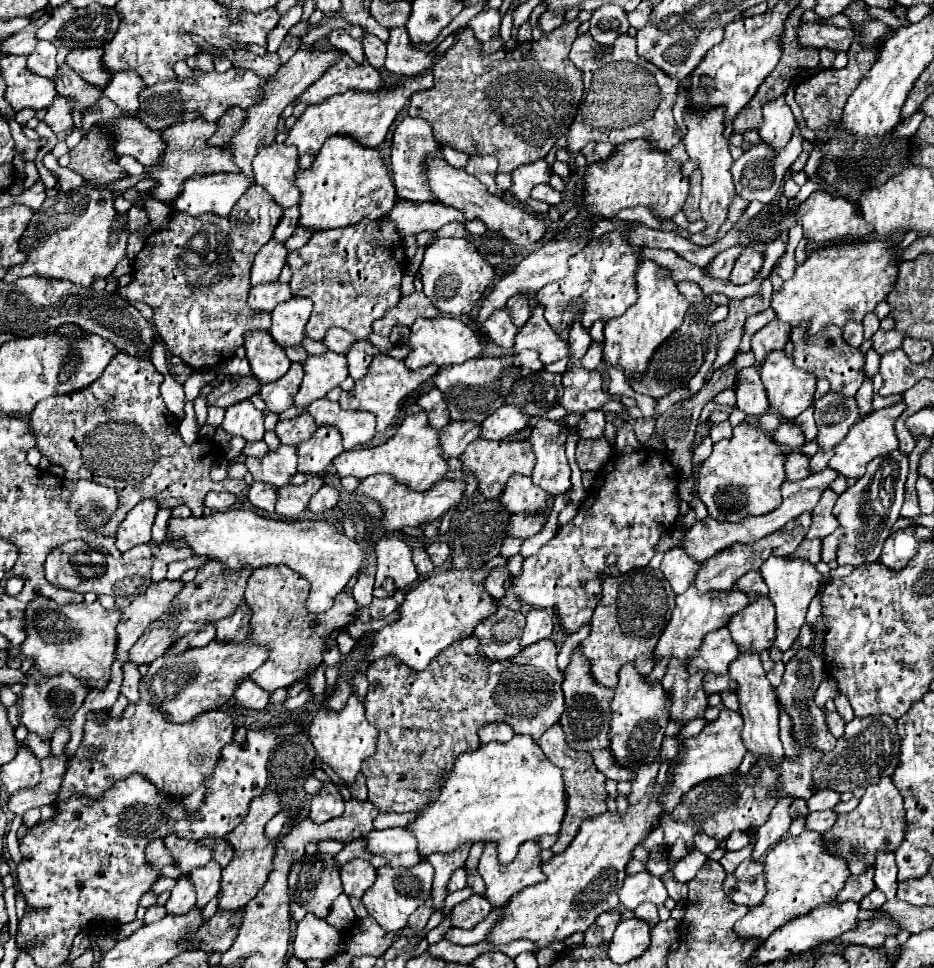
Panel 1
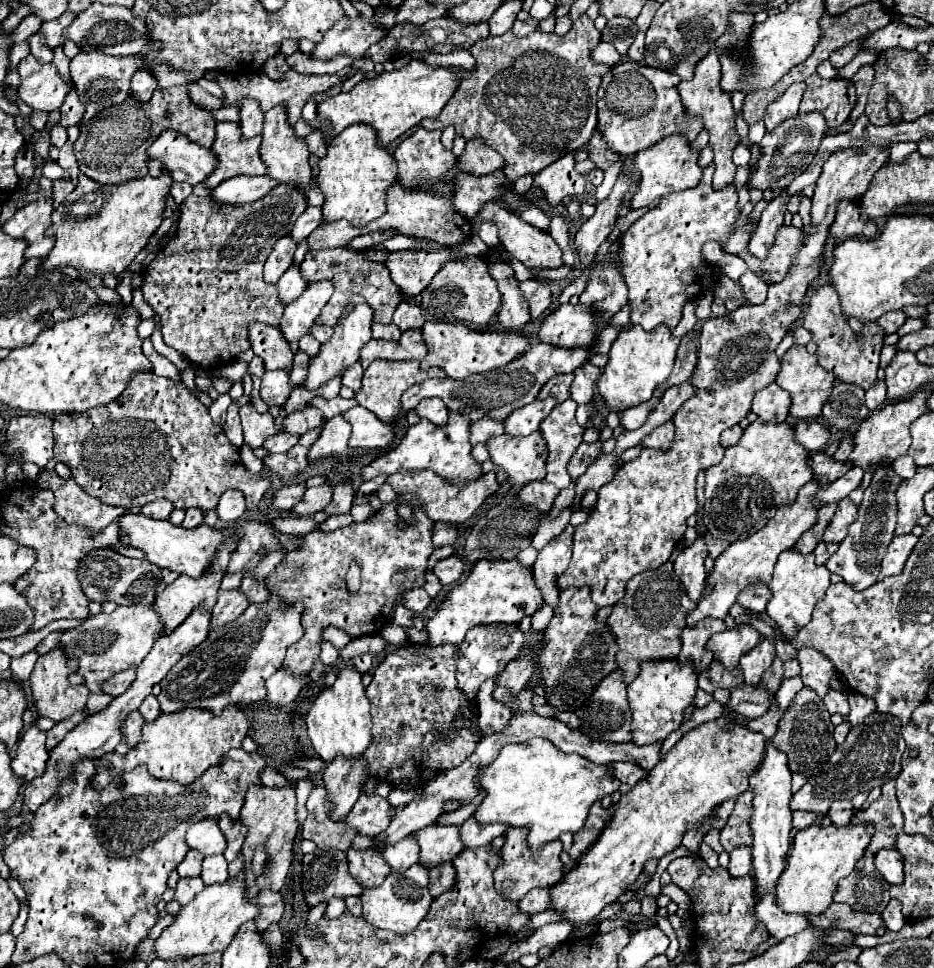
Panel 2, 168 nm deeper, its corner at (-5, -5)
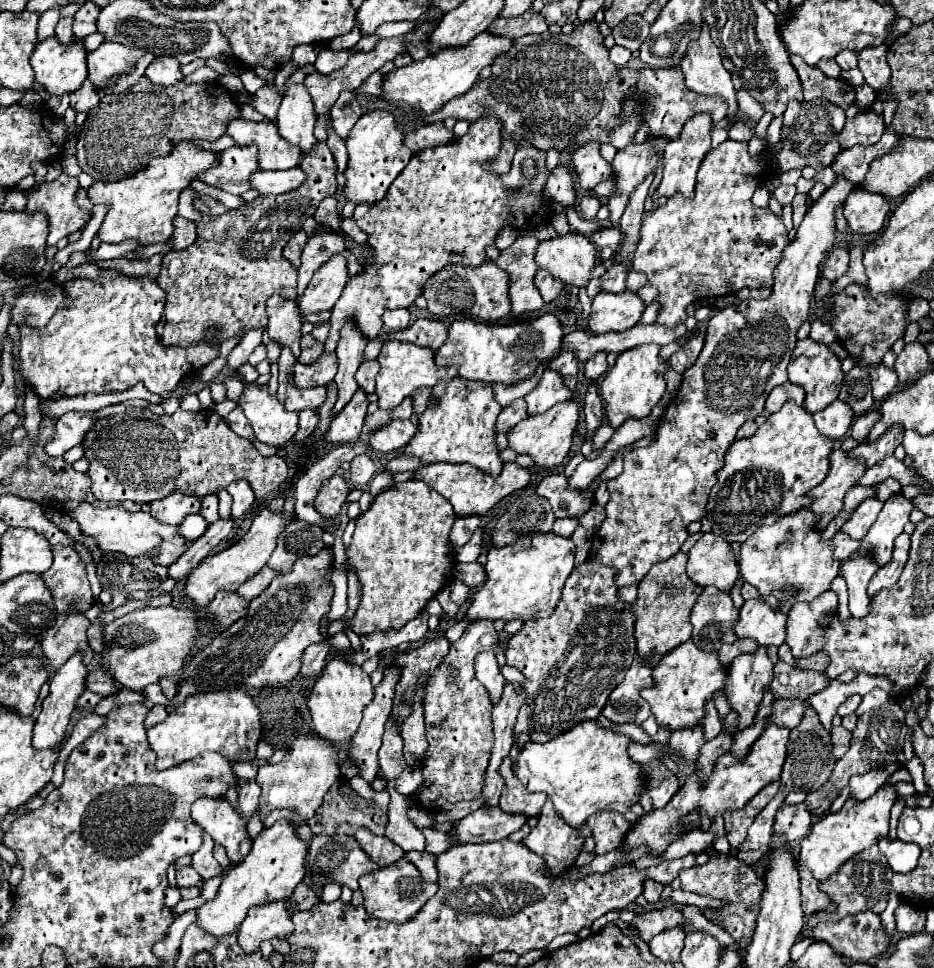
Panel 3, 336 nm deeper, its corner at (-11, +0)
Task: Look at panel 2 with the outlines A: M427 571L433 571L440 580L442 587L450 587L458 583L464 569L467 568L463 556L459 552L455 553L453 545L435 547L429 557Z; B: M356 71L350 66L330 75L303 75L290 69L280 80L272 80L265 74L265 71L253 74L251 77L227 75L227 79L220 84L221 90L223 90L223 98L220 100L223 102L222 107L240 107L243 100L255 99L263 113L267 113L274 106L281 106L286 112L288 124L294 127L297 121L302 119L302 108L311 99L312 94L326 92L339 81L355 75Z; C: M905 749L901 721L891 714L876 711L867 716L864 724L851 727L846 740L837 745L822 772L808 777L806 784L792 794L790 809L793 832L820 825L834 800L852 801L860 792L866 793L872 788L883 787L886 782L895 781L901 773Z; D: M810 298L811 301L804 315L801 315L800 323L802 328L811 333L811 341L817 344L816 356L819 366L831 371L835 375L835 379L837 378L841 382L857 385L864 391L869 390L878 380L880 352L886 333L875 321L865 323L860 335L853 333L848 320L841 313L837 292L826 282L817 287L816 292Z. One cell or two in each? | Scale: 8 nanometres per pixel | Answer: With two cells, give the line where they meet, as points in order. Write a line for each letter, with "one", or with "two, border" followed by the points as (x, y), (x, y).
A: two, border (454, 553), (439, 559), (434, 564), (432, 570)
B: one
C: two, border (792, 813), (797, 810), (814, 810), (825, 814)
D: one

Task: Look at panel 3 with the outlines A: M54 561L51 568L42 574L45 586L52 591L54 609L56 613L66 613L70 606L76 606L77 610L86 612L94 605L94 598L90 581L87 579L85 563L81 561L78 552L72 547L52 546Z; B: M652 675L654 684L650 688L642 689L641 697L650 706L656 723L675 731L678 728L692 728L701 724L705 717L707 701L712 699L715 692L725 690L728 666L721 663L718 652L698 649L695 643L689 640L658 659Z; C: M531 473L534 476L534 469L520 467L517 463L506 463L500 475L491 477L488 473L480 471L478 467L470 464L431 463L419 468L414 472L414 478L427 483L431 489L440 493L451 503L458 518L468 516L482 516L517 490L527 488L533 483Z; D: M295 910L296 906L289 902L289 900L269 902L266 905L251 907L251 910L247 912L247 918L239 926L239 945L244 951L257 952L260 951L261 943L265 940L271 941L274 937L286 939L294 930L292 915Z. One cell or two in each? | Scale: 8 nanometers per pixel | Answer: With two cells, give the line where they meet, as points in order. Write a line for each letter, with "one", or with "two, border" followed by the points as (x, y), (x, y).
A: one
B: one
C: one
D: one

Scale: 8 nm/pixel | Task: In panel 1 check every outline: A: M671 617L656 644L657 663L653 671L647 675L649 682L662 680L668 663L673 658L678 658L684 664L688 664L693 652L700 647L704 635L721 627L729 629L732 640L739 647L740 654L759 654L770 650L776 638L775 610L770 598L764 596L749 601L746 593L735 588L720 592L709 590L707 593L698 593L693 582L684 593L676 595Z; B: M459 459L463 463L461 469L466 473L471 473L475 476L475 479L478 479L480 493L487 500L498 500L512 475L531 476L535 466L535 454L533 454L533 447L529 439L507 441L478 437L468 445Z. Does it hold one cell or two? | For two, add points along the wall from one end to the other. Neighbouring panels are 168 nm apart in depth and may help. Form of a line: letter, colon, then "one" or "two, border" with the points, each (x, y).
A: two, border (750, 601), (729, 619), (727, 626)
B: one

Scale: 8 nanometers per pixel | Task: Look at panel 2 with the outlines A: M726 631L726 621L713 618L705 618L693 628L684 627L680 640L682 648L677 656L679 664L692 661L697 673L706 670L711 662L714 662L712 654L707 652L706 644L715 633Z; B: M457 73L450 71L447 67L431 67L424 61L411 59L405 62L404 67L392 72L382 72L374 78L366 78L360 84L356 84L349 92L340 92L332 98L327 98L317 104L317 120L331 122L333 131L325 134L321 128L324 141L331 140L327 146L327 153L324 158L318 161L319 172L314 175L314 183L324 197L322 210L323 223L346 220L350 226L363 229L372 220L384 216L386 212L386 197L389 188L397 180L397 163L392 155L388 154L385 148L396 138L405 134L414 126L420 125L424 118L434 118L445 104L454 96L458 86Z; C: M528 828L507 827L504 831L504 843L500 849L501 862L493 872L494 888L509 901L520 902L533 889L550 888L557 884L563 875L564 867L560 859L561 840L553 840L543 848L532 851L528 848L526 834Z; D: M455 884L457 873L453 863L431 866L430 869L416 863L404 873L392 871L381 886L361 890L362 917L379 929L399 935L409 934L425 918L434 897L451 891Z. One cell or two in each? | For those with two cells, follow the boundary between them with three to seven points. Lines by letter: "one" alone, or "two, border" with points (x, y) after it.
A: one
B: two, border (331, 140), (353, 123), (364, 123), (375, 132), (376, 139), (385, 147)
C: one
D: two, border (429, 869), (428, 892), (433, 897)

